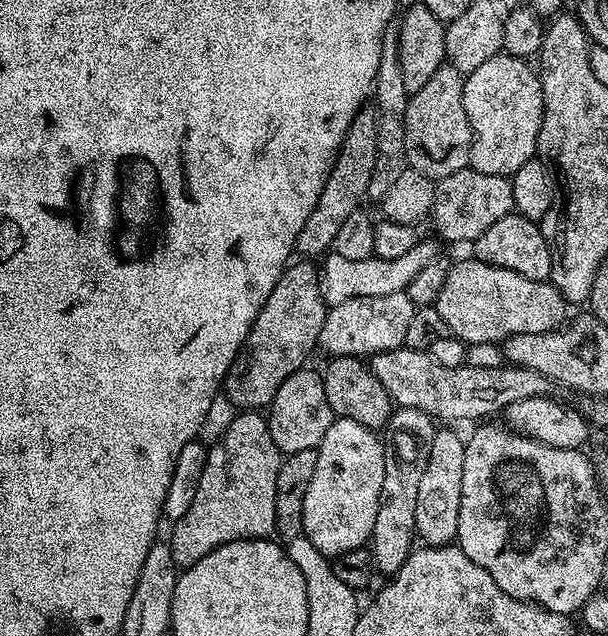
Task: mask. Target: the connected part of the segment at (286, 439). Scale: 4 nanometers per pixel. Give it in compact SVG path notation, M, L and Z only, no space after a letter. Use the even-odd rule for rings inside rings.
M303 368L292 372L276 392L268 407L268 421L272 440L283 455L313 450L324 440L324 432L335 420L335 413L328 404L324 392L324 380L319 371ZM270 413L270 414L269 414Z

